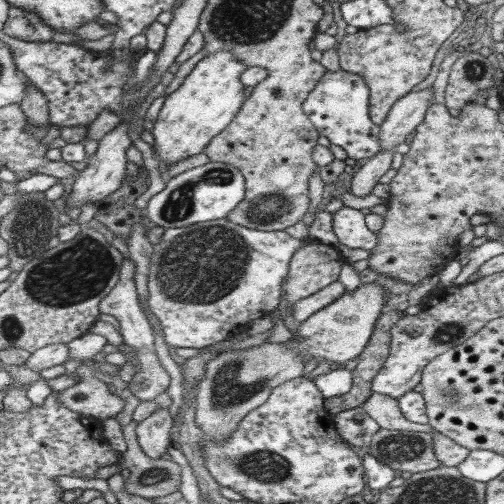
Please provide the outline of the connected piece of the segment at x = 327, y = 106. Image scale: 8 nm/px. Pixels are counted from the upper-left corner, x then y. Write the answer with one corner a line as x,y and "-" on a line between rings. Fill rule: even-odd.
341,69
334,73
326,70
325,76
304,100
303,110
318,135
326,137
331,144
344,148
350,158
367,160
380,151
381,126
370,118
369,89
360,76

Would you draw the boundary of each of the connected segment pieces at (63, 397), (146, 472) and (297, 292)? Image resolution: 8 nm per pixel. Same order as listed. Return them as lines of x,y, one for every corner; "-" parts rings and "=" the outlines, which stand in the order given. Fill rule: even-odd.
102,380
78,382
58,393
58,401
78,416
106,419
124,410
124,400
110,392
=
131,420
129,424
122,426
127,449
122,453
122,461
119,464
130,472
126,486
130,486
138,496
152,498
180,490
180,466
169,459
154,459
144,453
137,441
135,430
138,423
=
317,241
304,242
292,256
288,274
282,284
290,310
296,301
336,282
344,261
333,245

